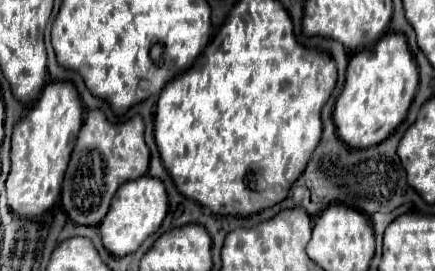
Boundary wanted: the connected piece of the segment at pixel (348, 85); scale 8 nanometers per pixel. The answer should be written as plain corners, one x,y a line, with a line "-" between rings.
387,33
371,49
355,53
347,67
345,87
333,109
339,139
353,149
367,149
385,141
407,119
417,85
417,65
401,33

